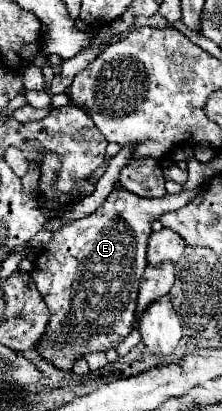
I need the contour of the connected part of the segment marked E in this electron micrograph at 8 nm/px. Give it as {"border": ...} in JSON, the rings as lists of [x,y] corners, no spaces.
{"border":[[[117,187],[107,201],[89,217],[64,224],[53,231],[51,241],[37,253],[31,279],[49,307],[49,323],[35,351],[61,371],[71,371],[77,359],[93,351],[117,347],[137,321],[137,291],[147,259],[151,223],[167,211],[177,211],[193,197],[199,187],[165,195],[161,199],[135,197]]]}

